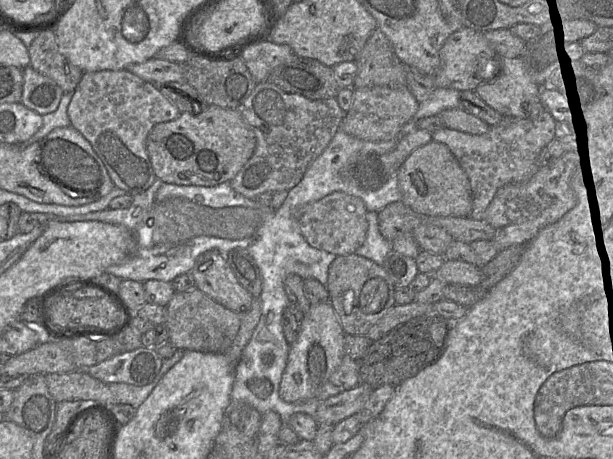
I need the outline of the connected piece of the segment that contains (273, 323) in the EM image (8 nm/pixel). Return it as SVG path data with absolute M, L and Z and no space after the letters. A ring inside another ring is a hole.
M437 88L429 99L419 103L414 117L403 126L398 137L390 141L360 140L340 128L327 148L310 164L302 180L288 191L282 206L277 210L261 206L256 200L240 195L231 187L230 182L203 187L170 184L157 178L146 191L132 195L132 204L128 208L108 208L84 215L58 217L58 220L101 221L127 229L135 241L135 253L123 263L111 265L106 269L106 273L122 280L129 279L142 283L152 279L173 282L176 277L191 272L197 258L205 252L217 251L226 255L237 249L246 250L257 263L262 277L262 291L258 297L261 303L261 317L234 368L233 403L249 405L260 414L274 411L281 416L284 423L296 413L314 417L320 404L317 396L295 403L286 402L279 396L279 384L290 347L282 329L282 315L290 305L284 281L289 275L296 274L303 280L315 279L326 285L329 266L337 256L313 248L307 243L294 218L294 210L333 192L356 196L364 202L369 212L376 213L390 203L401 201L402 192L398 175L392 175L377 189L367 189L347 180L341 174L341 169L346 167L350 157L390 152L401 137L418 129L418 122L422 118L438 116L444 110L459 108L460 95L461 92L456 89ZM256 381L262 381L265 385L266 397L258 397L251 390L250 385L257 388Z

